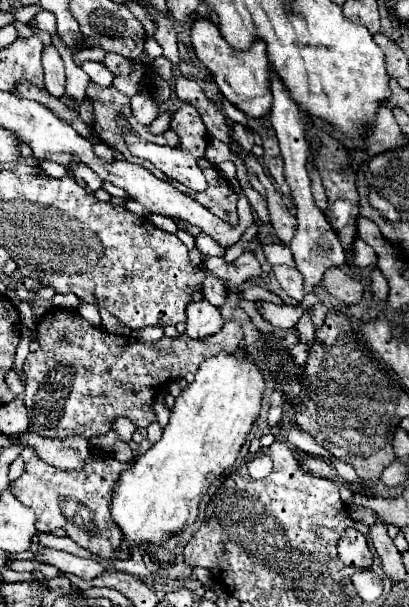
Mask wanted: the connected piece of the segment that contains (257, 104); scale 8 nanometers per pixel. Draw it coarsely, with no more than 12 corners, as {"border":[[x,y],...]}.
{"border":[[208,18],[190,28],[196,56],[248,116],[272,106],[266,42],[234,50]]}

